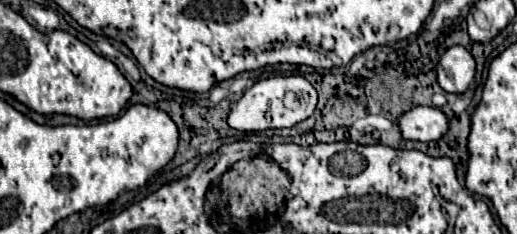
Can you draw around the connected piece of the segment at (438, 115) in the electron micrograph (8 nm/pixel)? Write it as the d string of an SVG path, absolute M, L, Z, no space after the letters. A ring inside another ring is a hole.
M416 106L398 118L398 128L402 138L406 140L432 142L446 134L446 130L450 128L450 122L448 122L448 116L438 108Z

